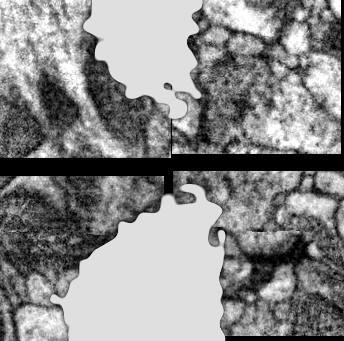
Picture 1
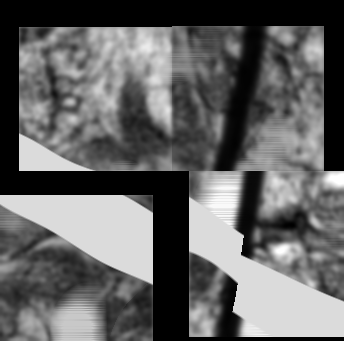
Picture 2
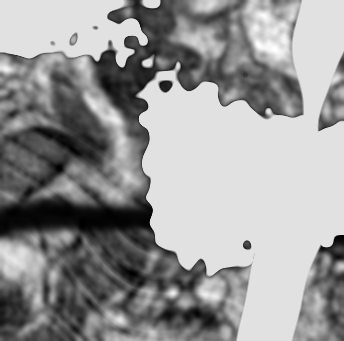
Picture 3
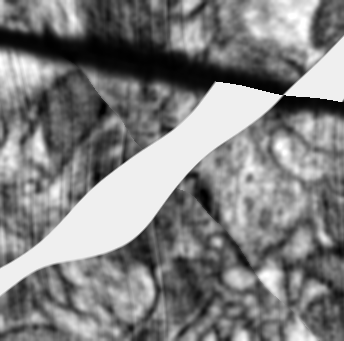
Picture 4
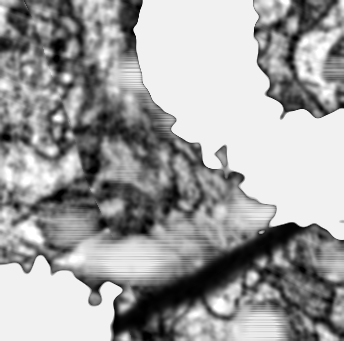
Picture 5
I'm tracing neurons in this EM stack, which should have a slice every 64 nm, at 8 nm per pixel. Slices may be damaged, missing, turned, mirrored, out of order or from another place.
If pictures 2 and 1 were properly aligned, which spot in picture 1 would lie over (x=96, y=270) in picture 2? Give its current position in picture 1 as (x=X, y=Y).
(x=67, y=212)

